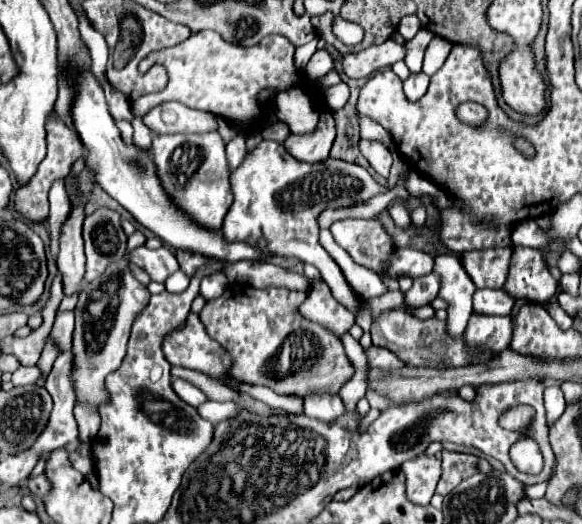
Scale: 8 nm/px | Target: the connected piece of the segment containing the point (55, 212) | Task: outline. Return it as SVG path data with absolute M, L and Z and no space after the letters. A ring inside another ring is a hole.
M56 180L49 192L49 236L50 249L54 260L57 260L59 253L59 238L61 234L62 223L66 219L70 204L64 186L64 180Z

